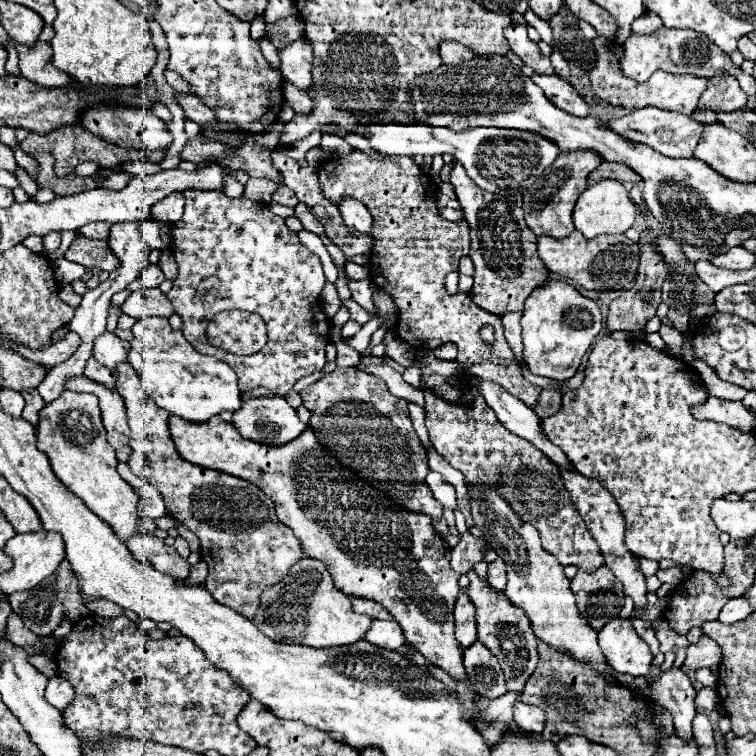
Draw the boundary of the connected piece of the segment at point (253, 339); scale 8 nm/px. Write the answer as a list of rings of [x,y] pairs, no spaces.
[[[224,311],[208,325],[208,341],[236,355],[252,355],[268,341],[266,325],[258,313]]]

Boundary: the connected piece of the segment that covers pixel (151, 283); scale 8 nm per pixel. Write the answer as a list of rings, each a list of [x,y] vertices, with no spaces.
[[[148,265],[140,277],[144,279],[144,287],[158,287],[164,281],[164,275],[158,265]]]

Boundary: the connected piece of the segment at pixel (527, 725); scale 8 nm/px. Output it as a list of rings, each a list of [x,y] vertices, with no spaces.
[[[522,701],[514,703],[514,721],[526,733],[542,733],[546,721],[544,717],[544,711],[534,705],[526,705]]]

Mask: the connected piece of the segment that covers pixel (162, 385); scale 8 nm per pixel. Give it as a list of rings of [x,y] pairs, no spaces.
[[[148,317],[148,319],[140,319],[136,321],[136,325],[132,327],[133,338],[130,341],[130,353],[128,353],[128,361],[132,363],[135,371],[140,373],[140,377],[144,379],[144,387],[146,393],[156,401],[158,407],[170,411],[172,415],[178,415],[186,421],[208,421],[212,415],[218,415],[222,411],[238,411],[242,405],[242,393],[238,389],[238,381],[236,381],[236,373],[234,369],[216,359],[216,357],[208,357],[208,355],[200,355],[186,339],[180,331],[174,331],[168,323],[168,319],[164,317]]]

